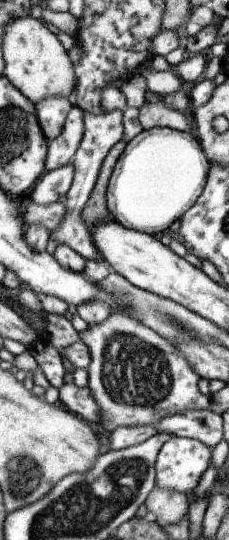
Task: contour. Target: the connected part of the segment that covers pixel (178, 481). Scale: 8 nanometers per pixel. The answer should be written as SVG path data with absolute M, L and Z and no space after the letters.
M170 437L155 462L156 486L178 493L192 492L210 465L211 453L212 449L200 441Z

